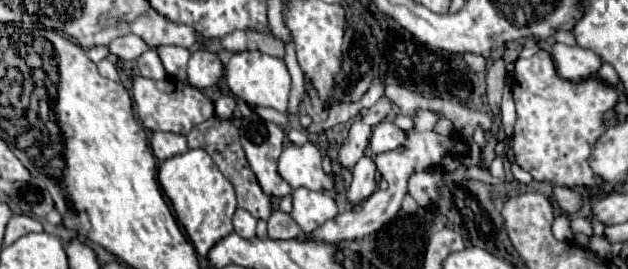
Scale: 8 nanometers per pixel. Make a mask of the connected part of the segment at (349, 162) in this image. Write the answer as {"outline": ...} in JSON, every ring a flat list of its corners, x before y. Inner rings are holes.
{"outline":[[356,119,348,131,348,137,344,139,344,143,338,149,338,165,342,169,352,169,356,165,356,161,364,155,364,149,370,143,370,135,372,129,368,125,364,125,360,119]]}

